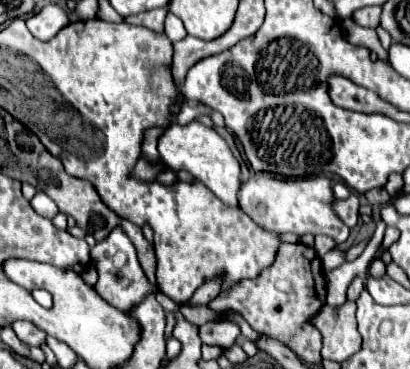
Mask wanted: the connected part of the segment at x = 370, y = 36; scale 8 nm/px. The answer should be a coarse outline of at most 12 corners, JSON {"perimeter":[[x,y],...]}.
{"perimeter":[[352,18],[342,27],[350,43],[366,46],[388,60],[375,29],[361,27]]}

